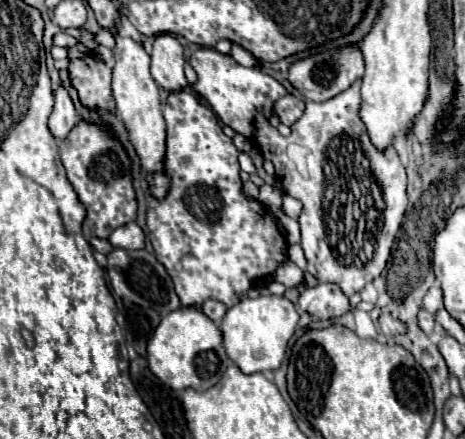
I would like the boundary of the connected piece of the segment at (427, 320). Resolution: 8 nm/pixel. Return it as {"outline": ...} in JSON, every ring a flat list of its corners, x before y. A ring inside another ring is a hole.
{"outline":[[421,308,421,310,419,310,419,328,421,328,425,334,431,334,431,332,433,332,433,326,435,326,433,314]]}

